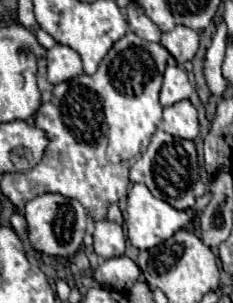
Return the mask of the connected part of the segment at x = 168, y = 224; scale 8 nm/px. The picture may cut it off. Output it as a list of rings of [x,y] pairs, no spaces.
[[[136,183],[128,193],[128,215],[126,215],[128,239],[138,249],[152,249],[152,247],[164,243],[166,239],[170,239],[176,231],[192,225],[192,221],[202,213],[204,207],[206,207],[206,197],[200,197],[192,209],[184,209],[184,211],[174,209],[170,203],[154,197],[146,185]]]

